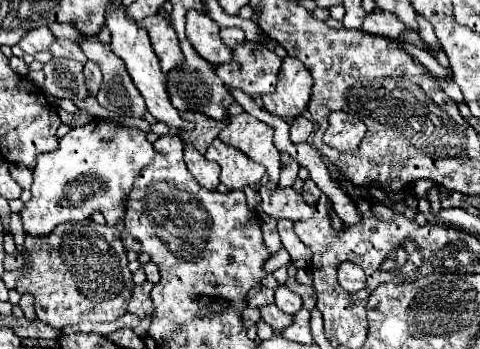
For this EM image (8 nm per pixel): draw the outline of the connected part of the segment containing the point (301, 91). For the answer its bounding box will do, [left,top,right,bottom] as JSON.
[263,56,311,118]

